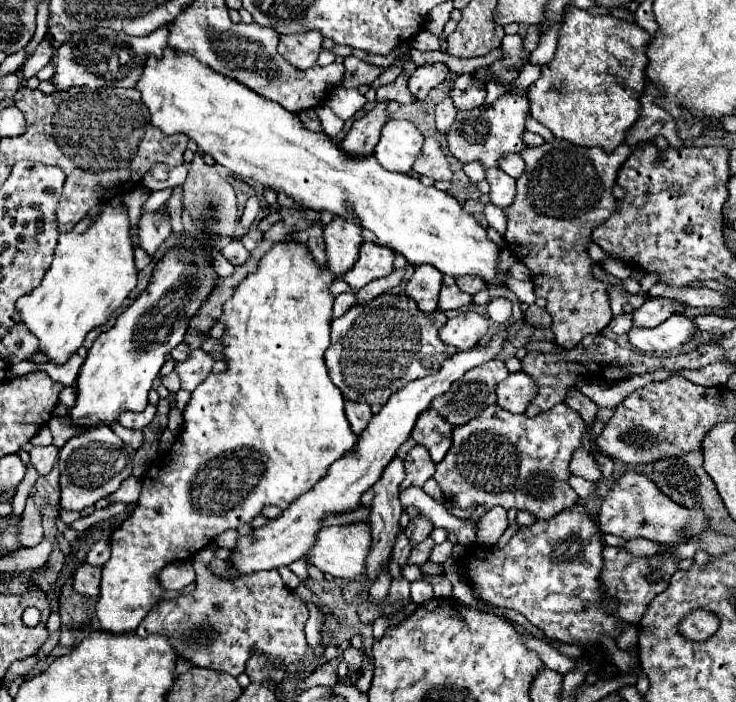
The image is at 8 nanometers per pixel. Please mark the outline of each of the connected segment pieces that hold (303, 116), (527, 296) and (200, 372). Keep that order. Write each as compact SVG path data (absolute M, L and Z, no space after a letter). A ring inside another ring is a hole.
M314 109L302 111L298 117L300 117L300 121L302 121L302 125L304 125L306 129L310 129L310 131L322 131L320 121L318 121L318 117L316 117L316 111L314 111Z
M514 277L506 279L508 281L508 289L526 305L532 305L536 301L536 295L534 295L534 283L528 279L528 281L518 281Z
M196 349L194 353L188 355L188 359L178 361L174 365L174 371L178 373L178 377L182 381L180 393L176 393L176 407L180 411L184 411L184 407L188 405L192 391L210 375L212 365L214 365L214 359L208 353L204 353L202 349Z

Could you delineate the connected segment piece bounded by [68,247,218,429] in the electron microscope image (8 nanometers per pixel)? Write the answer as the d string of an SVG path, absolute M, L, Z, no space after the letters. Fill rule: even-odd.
M180 247L166 253L154 267L150 285L140 297L118 315L116 325L102 333L90 347L76 379L76 403L68 417L76 429L92 429L100 423L114 423L124 411L140 413L148 405L148 391L160 373L168 353L184 339L188 321L196 315L208 293L214 289L216 273L210 267L208 247L194 251Z

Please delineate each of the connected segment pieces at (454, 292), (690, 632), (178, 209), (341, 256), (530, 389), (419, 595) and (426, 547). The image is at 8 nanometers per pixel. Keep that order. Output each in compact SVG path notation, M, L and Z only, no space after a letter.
M442 277L442 287L440 287L440 299L438 299L438 309L440 311L450 311L450 309L460 309L464 305L470 305L472 297L464 291L458 289L454 277Z
M694 611L680 623L680 633L694 641L704 641L718 631L718 617L708 611Z
M174 191L172 197L166 203L166 209L170 213L171 229L175 233L183 233L184 227L182 224L182 191Z
M334 217L332 223L324 227L328 269L336 277L342 277L356 263L362 243L360 231L360 225L356 225L356 221L348 221L346 217Z
M518 371L518 373L510 373L510 377L498 385L496 403L502 409L508 409L510 413L524 413L524 409L530 405L534 395L536 395L534 379Z
M422 575L418 581L412 583L412 601L422 605L434 597L432 593L432 583L428 581L428 575Z
M430 537L424 539L420 545L416 545L416 547L412 549L412 553L410 553L410 557L408 557L406 563L410 563L410 565L422 565L422 563L426 563L428 557L430 557L432 545L434 545L434 541L432 541Z

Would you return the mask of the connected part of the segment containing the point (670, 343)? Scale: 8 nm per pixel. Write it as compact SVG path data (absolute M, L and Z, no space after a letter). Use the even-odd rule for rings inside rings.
M672 315L656 329L640 329L632 327L628 331L628 341L634 349L644 353L668 353L672 349L682 347L696 333L696 325L692 319L682 315Z

